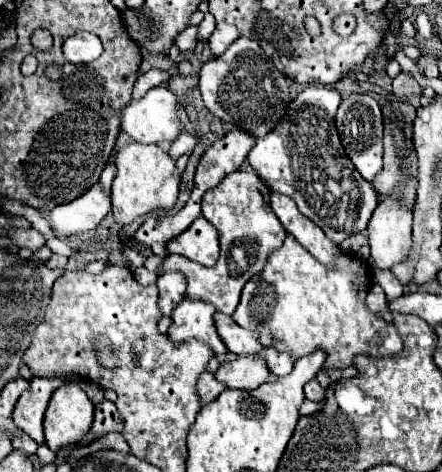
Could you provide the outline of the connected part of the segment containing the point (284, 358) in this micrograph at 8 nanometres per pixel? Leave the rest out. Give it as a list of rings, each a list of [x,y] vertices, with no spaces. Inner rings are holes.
[[[267,348],[265,350],[265,360],[267,360],[267,366],[269,370],[275,374],[275,376],[285,376],[293,370],[293,356],[289,354],[289,350],[275,350],[275,348]]]

